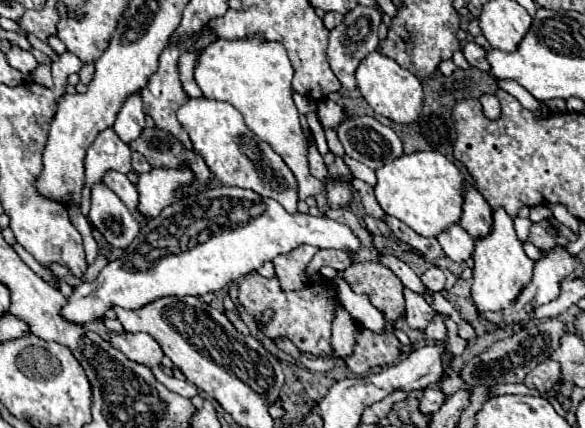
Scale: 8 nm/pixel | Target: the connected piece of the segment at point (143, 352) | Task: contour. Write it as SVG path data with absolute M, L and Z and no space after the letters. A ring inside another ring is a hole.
M109 333L111 347L117 347L131 361L153 367L163 359L163 351L159 343L147 333Z

